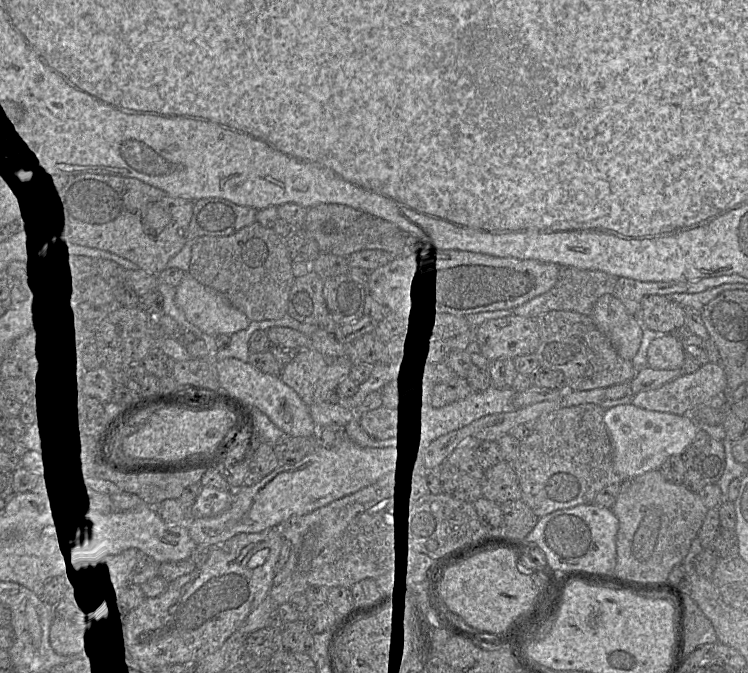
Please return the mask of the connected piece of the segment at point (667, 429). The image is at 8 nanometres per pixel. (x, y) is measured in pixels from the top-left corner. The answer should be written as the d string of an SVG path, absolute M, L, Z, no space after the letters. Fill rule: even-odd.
M621 404L604 411L604 422L613 447L613 466L620 480L657 470L672 455L680 455L691 445L698 423L692 415L650 411L630 404Z

